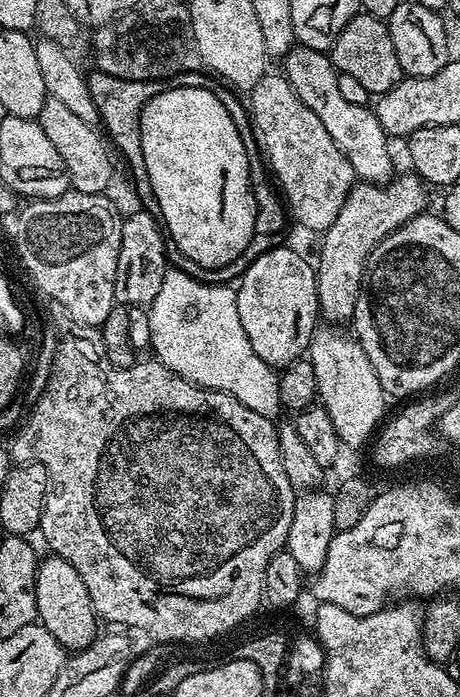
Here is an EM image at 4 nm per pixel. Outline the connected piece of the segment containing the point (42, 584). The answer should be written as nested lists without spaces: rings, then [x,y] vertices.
[[[45,555],[44,560],[41,559],[36,565],[36,593],[38,594],[38,610],[36,615],[39,623],[46,626],[46,630],[50,630],[50,634],[54,634],[54,638],[58,638],[58,642],[69,653],[75,654],[84,648],[90,647],[97,639],[96,624],[98,625],[98,617],[94,606],[90,602],[90,594],[86,590],[86,582],[82,582],[82,578],[78,578],[78,570],[74,570],[74,566],[70,566],[70,562],[66,562],[61,556]]]

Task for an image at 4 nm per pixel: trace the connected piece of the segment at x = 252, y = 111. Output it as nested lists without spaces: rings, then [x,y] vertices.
[[[264,75],[258,82],[258,86],[252,88],[246,100],[246,107],[248,119],[252,121],[252,133],[256,139],[256,145],[260,147],[261,157],[266,161],[282,193],[283,203],[291,219],[293,216],[302,227],[309,228],[317,234],[327,232],[334,218],[338,218],[338,210],[342,210],[352,185],[357,183],[356,171],[350,166],[346,154],[335,144],[333,138],[326,132],[325,126],[322,126],[321,119],[313,110],[310,110],[309,106],[306,106],[305,102],[302,102],[283,75]]]

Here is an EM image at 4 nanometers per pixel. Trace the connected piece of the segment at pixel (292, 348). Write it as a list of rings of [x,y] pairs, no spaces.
[[[272,248],[253,258],[235,291],[242,327],[263,362],[283,370],[307,353],[320,316],[316,269],[311,259],[299,256],[292,248]]]

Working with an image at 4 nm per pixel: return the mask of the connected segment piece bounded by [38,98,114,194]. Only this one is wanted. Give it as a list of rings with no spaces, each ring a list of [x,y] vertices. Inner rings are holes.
[[[51,98],[45,100],[38,119],[46,138],[50,138],[54,150],[58,150],[62,157],[68,171],[69,185],[82,194],[103,194],[106,182],[110,180],[114,171],[112,160],[108,157],[110,148],[105,137],[93,125],[82,122],[78,114],[73,114],[67,108],[66,102],[58,102]]]

